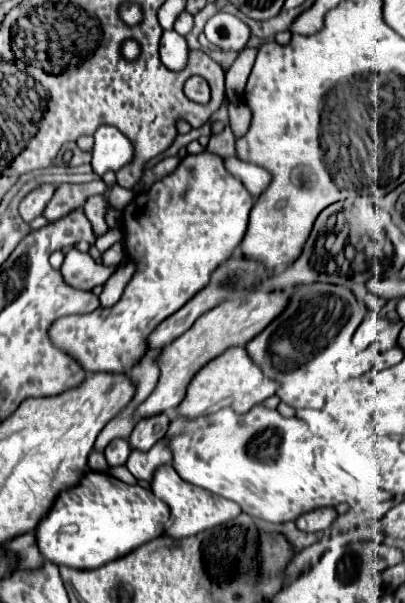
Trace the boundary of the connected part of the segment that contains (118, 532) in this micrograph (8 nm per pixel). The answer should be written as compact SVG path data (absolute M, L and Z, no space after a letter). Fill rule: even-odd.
M88 471L76 487L60 493L52 509L42 517L36 527L36 543L42 557L54 565L96 569L160 537L166 523L168 505L150 489L128 485L108 473Z

